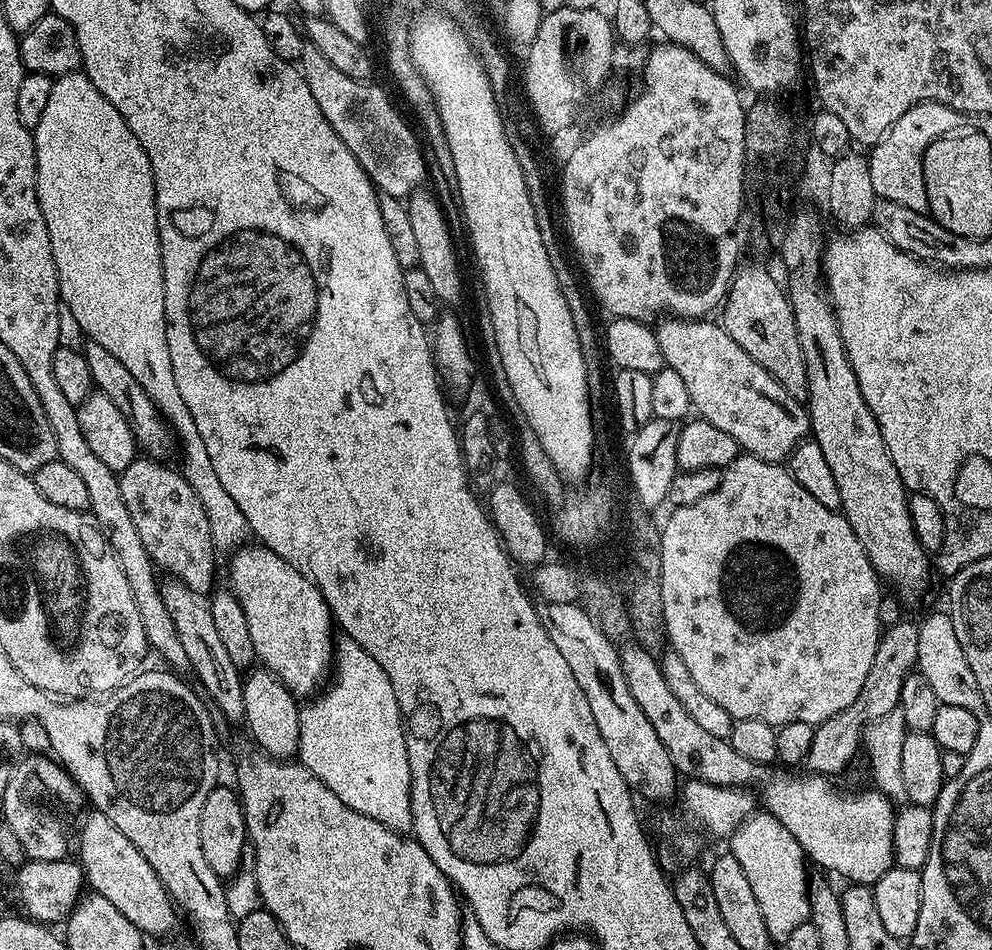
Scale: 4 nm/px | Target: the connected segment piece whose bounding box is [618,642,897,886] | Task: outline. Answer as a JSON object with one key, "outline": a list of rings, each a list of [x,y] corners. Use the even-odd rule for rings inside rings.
{"outline":[[[631,643],[632,644],[626,645],[624,649],[621,647],[618,652],[620,655],[622,674],[626,678],[626,686],[630,686],[630,694],[634,694],[634,702],[638,702],[638,706],[642,706],[642,714],[646,714],[646,718],[650,720],[650,726],[654,726],[655,733],[658,734],[659,740],[662,741],[662,746],[666,746],[666,752],[670,754],[670,760],[674,762],[676,771],[681,777],[687,778],[688,780],[710,782],[714,786],[734,786],[735,788],[747,786],[755,790],[758,793],[759,803],[763,805],[774,818],[778,818],[778,822],[782,822],[782,826],[786,826],[786,830],[790,830],[790,834],[794,834],[798,846],[802,846],[805,857],[807,857],[813,865],[816,863],[817,866],[820,867],[817,869],[823,870],[825,873],[833,874],[832,872],[837,872],[837,874],[844,879],[844,882],[848,884],[867,884],[871,886],[878,882],[878,878],[882,878],[882,874],[886,874],[886,870],[890,870],[894,867],[894,822],[896,821],[897,809],[894,807],[892,800],[877,790],[870,790],[870,792],[839,792],[839,790],[832,785],[834,783],[829,777],[819,774],[803,774],[804,776],[799,776],[799,774],[796,773],[799,771],[796,770],[780,770],[784,772],[775,772],[777,770],[775,767],[767,764],[755,764],[754,762],[750,762],[750,758],[742,758],[742,754],[738,754],[738,750],[734,750],[734,746],[729,744],[725,737],[719,736],[718,734],[709,734],[699,722],[694,722],[694,718],[690,718],[690,710],[686,710],[686,706],[682,706],[682,702],[678,702],[677,696],[670,691],[670,686],[666,686],[666,678],[660,669],[660,660],[657,659],[657,657],[652,657],[651,654],[644,649],[647,647],[645,647],[643,643]]]}

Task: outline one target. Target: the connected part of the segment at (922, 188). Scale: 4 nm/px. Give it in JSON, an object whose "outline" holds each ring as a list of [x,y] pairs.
{"outline":[[[927,100],[910,106],[910,110],[906,110],[898,122],[891,124],[884,137],[877,144],[871,145],[867,153],[870,183],[874,186],[877,198],[894,202],[906,210],[927,212],[924,151],[938,138],[959,133],[962,128],[960,120],[961,113],[942,102]]]}

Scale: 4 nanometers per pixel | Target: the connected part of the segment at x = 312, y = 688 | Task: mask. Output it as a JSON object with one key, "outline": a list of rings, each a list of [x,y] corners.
{"outline":[[[255,546],[256,548],[248,547],[237,547],[231,553],[231,556],[233,556],[232,561],[228,564],[228,580],[232,584],[228,584],[230,585],[230,591],[236,596],[238,602],[241,603],[243,613],[246,614],[247,627],[250,629],[250,637],[256,651],[256,659],[268,671],[273,672],[292,691],[293,696],[297,698],[315,697],[325,687],[326,681],[329,679],[330,673],[334,668],[334,635],[332,636],[332,628],[334,632],[334,621],[332,619],[332,611],[330,611],[327,602],[322,598],[318,586],[313,580],[308,579],[307,575],[297,565],[284,560],[278,554],[274,554],[274,550],[270,550],[269,548],[263,546]]]}

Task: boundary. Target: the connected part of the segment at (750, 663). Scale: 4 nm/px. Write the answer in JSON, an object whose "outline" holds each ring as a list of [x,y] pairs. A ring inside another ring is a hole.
{"outline":[[[747,454],[737,456],[734,462],[730,462],[727,468],[720,473],[720,481],[718,486],[710,494],[706,494],[706,498],[698,498],[698,502],[694,502],[690,506],[682,506],[681,508],[673,507],[672,513],[668,516],[668,521],[663,522],[660,529],[661,536],[661,588],[662,588],[662,610],[663,631],[668,632],[668,640],[671,651],[678,654],[678,658],[682,658],[682,662],[686,662],[686,667],[690,670],[690,678],[694,678],[694,683],[702,689],[702,694],[706,694],[706,698],[711,698],[713,702],[718,702],[718,706],[722,706],[722,710],[726,710],[726,714],[733,720],[741,720],[742,718],[758,718],[762,722],[779,726],[789,724],[790,722],[806,722],[813,726],[826,722],[826,718],[831,718],[833,714],[838,714],[838,710],[846,710],[851,706],[859,696],[862,684],[866,681],[866,674],[869,673],[870,664],[874,659],[875,651],[878,649],[880,636],[882,633],[882,625],[879,620],[879,602],[882,597],[882,581],[877,576],[874,566],[870,562],[870,558],[866,554],[866,550],[862,546],[862,542],[858,542],[858,534],[854,534],[854,530],[850,526],[850,522],[835,508],[827,508],[822,506],[822,502],[818,502],[818,498],[814,498],[814,494],[806,494],[806,490],[792,477],[792,473],[787,467],[780,464],[771,464],[765,460],[759,460]]]}

